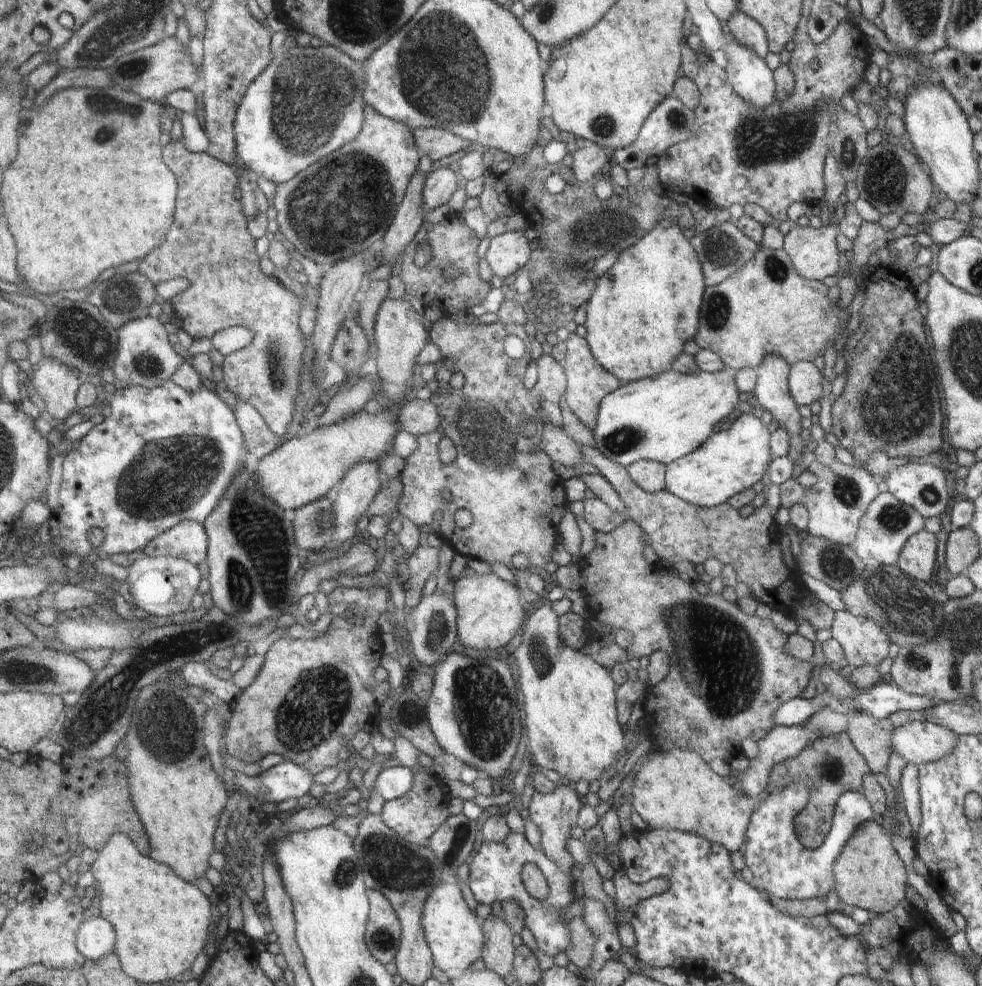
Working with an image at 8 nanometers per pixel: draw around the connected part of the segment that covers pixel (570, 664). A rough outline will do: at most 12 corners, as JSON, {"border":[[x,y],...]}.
{"border":[[551,603],[513,653],[533,766],[614,766],[614,680],[564,643]]}

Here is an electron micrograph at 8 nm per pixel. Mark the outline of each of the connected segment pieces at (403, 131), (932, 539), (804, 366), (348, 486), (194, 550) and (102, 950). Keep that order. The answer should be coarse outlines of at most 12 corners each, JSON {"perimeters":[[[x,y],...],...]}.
{"perimeters":[[[368,106],[356,142],[276,185],[278,230],[325,269],[390,228],[408,126]],[[926,528],[907,541],[895,565],[930,583],[936,536]],[[794,362],[790,396],[810,406],[824,392],[824,376],[813,362]],[[374,462],[347,469],[333,490],[336,544],[380,492]],[[187,520],[144,552],[156,558],[209,562],[207,527]],[[88,915],[79,932],[87,959],[103,961],[117,952],[114,924]]]}

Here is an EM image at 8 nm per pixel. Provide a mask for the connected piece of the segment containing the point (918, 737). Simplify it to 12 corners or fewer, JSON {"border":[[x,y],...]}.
{"border":[[933,722],[894,727],[892,752],[907,764],[938,762],[959,744]]}

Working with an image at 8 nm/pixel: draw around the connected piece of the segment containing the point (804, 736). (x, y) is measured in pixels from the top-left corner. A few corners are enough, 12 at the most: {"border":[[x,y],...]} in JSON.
{"border":[[822,708],[796,726],[775,726],[742,776],[761,798],[771,770],[822,738],[847,732],[848,715]]}

